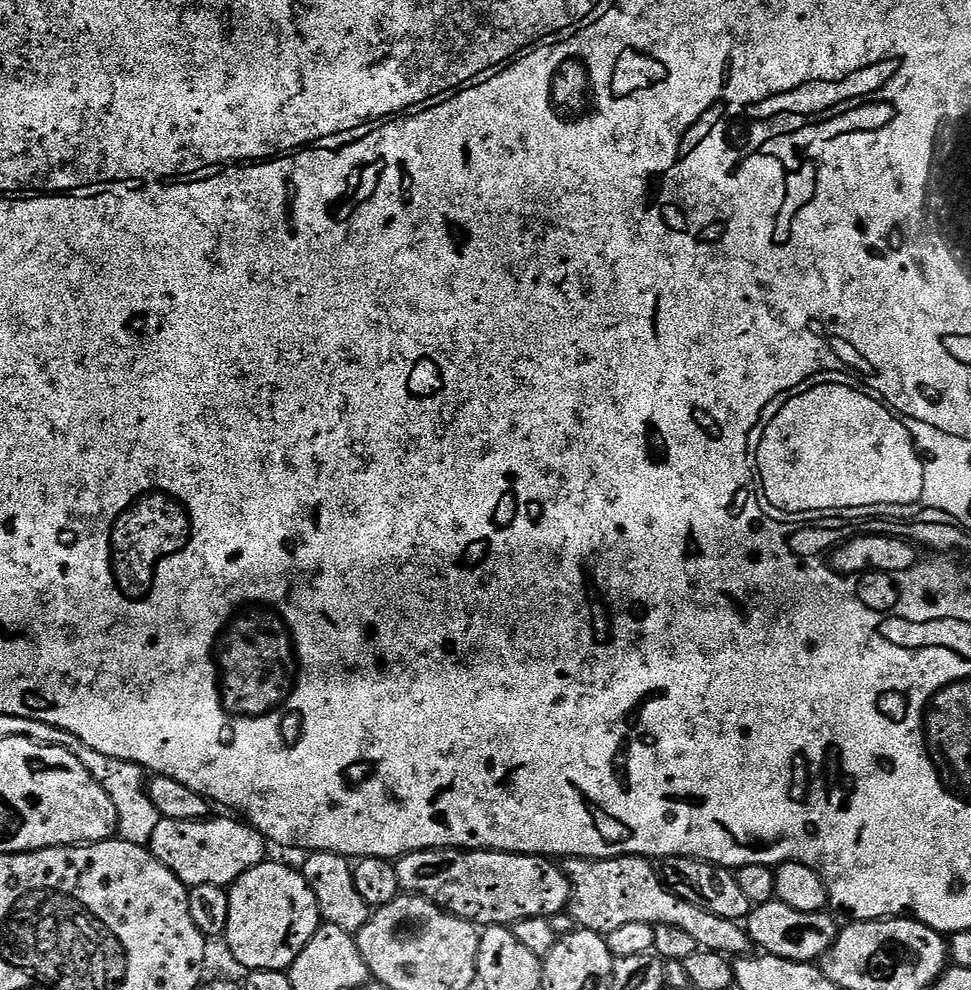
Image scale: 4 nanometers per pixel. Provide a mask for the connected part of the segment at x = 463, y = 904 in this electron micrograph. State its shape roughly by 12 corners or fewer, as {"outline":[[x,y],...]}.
{"outline":[[430,848],[405,893],[477,926],[550,918],[572,899],[546,856]]}

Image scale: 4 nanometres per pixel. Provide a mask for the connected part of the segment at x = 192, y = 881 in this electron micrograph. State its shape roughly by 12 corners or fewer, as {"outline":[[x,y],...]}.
{"outline":[[240,818],[166,820],[152,856],[188,888],[231,886],[265,863]]}

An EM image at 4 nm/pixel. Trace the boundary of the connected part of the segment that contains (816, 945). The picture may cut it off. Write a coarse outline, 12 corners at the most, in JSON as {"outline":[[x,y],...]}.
{"outline":[[757,904],[748,937],[761,953],[811,964],[834,946],[827,911]]}

